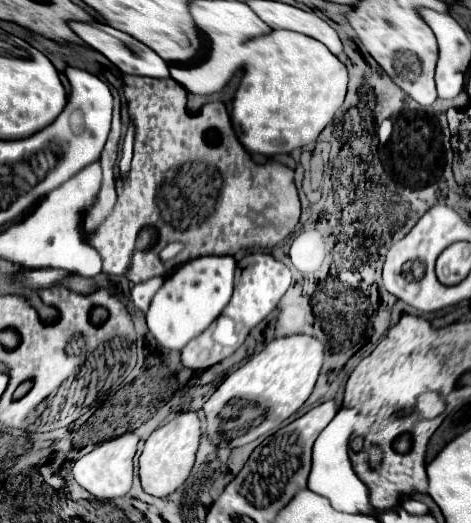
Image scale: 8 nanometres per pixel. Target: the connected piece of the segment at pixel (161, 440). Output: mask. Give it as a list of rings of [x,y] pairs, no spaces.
[[[196,412],[178,414],[166,426],[156,428],[146,440],[144,452],[140,456],[140,482],[144,492],[162,498],[178,490],[194,466],[198,444],[200,444],[200,420]]]

